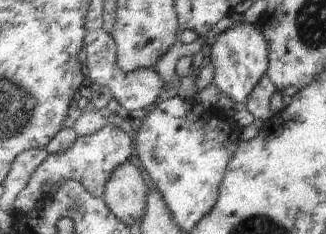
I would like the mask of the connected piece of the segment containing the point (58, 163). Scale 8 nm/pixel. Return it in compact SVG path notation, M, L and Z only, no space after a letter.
M110 123L96 134L79 137L72 147L60 154L51 154L38 168L28 188L20 193L16 203L17 210L25 213L40 208L47 199L47 195L42 190L46 182L56 184L60 188L66 181L77 180L82 182L92 194L104 198L112 175L119 166L132 162L132 158L134 158L134 140L114 123Z

